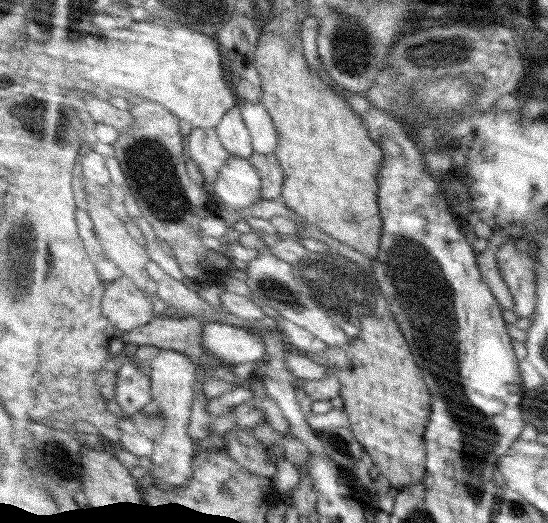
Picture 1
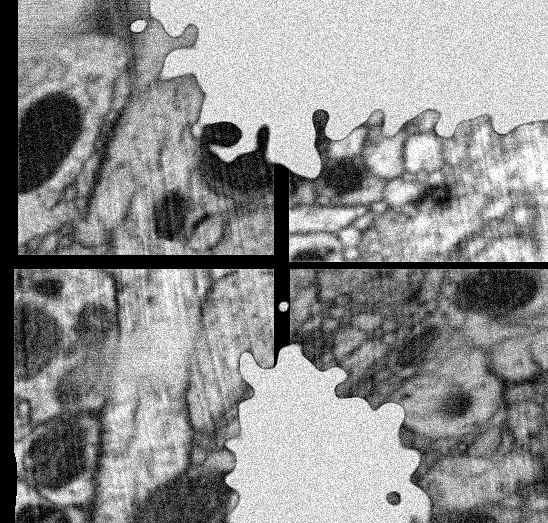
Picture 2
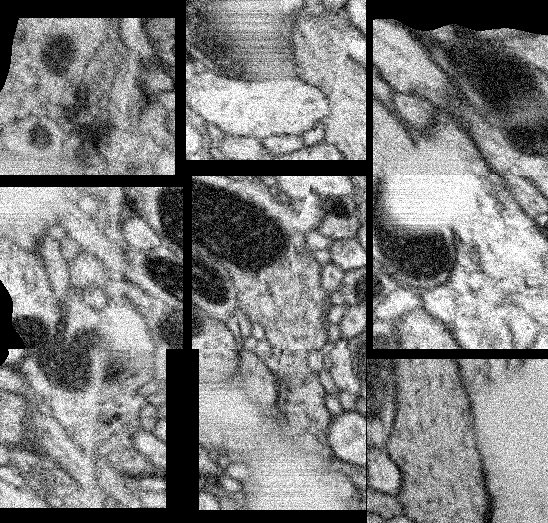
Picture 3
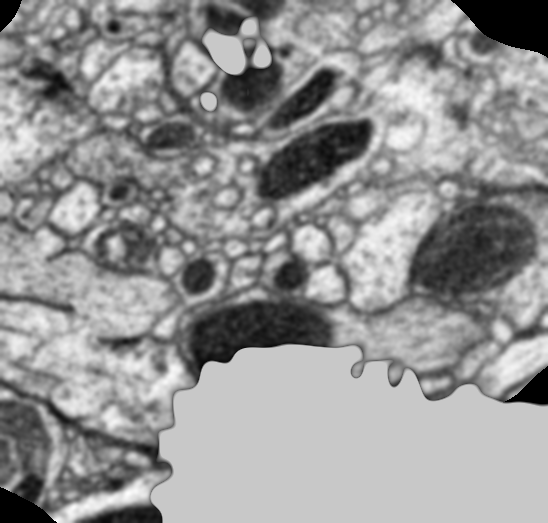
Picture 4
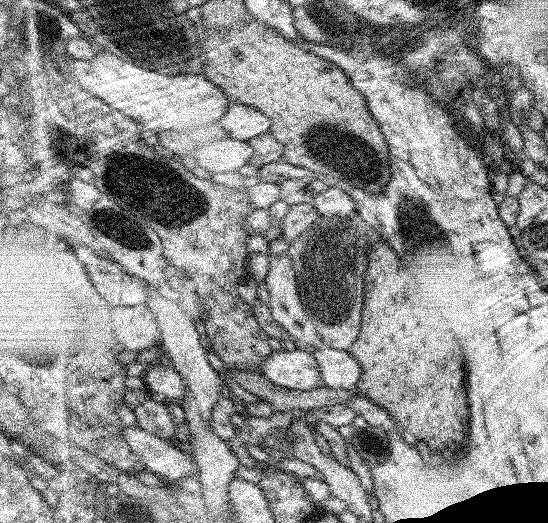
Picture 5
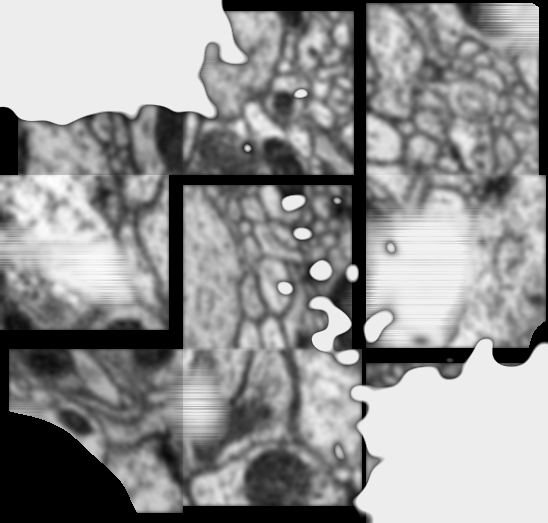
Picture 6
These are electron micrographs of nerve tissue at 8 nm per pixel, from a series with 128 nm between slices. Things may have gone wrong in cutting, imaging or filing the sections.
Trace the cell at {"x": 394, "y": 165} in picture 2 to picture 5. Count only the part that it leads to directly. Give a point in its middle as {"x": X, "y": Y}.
{"x": 224, "y": 155}

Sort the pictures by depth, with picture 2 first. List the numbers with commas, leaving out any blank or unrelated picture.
2, 4, 3, 5, 1, 6

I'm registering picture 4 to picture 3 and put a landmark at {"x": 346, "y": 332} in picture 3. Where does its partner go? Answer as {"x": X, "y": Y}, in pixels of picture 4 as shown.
{"x": 171, "y": 248}

